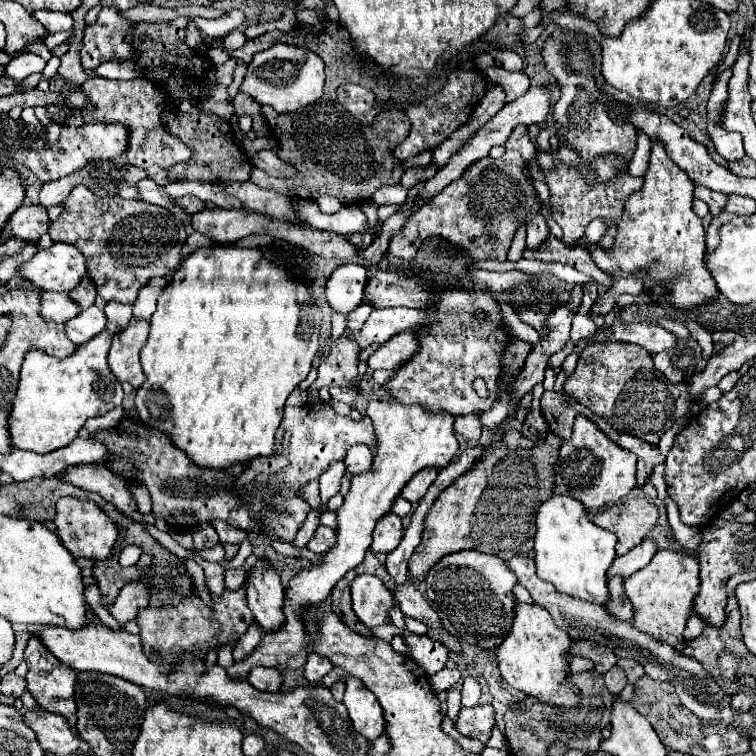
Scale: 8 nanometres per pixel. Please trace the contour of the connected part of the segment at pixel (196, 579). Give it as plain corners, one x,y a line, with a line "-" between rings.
188,559
187,562
185,562
185,565
187,568
187,573
193,579
195,589
197,590
199,596
205,604
211,606
212,598
205,583
204,570
192,559

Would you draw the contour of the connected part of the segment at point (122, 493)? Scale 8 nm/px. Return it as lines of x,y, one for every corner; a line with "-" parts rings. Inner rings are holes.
81,464
81,466
71,466
67,470
67,476
61,476
63,480
67,480
69,484
75,484
87,492
97,492
101,494
107,502
111,502
115,508
119,508
119,512
123,512
127,518
147,526
153,524
155,518
153,514
143,516
137,510
137,504
127,488
127,484
111,474
107,468
103,468
103,464

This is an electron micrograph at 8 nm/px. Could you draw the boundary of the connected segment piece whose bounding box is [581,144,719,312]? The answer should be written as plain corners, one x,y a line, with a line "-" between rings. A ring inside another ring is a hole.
653,144
651,150
651,162
649,168
645,172
645,188
641,188
639,192
631,194
627,204
625,204
625,212
623,218
617,226
617,234
615,234
615,242
609,250
599,248
597,244
591,242
583,242
581,246
591,254
591,260
609,276
613,276
613,280
621,280
627,278
631,274
637,272
645,272
643,274
643,292
649,294
649,304
667,304
677,308
679,312
691,312
703,304
709,304
717,298
719,290
715,288
711,274
703,268
703,256
705,256
705,228
701,224
701,218
691,210
691,202
693,202
693,182
689,180
689,176
667,156
667,152
663,152
663,148
659,148
659,144
-
655,286
663,286
663,298
665,300
655,300
653,298
653,288

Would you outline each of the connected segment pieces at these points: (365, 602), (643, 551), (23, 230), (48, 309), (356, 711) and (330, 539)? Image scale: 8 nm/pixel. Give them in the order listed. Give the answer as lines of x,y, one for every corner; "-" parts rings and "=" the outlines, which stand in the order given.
359,574
351,582
353,610
357,618
371,630
389,622
389,610
393,608
393,594
383,586
377,576
=
645,536
641,544
637,544
633,550
629,550
627,554
617,556
617,558
613,560
613,564
611,564
609,572
607,572
607,578
615,576
615,574
627,578
627,576
635,574
635,572
641,570
647,562
651,562
651,558
655,556
655,552
657,552
655,540
653,540
651,536
=
23,204
9,218
13,236
23,236
23,240
31,242
37,242
47,232
49,224
51,220
41,204
=
41,292
41,314
45,316
45,320
67,322
75,318
77,312
79,312
79,306
69,298
69,294
=
347,676
345,680
345,700
349,718
353,720
355,730
365,736
367,740
375,740
385,732
383,726
383,714
377,714
377,698
371,690
365,688
365,684
359,678
=
319,526
305,548
315,554
323,554
323,552
327,552
327,548
331,548
333,542
335,542
335,532
327,526

